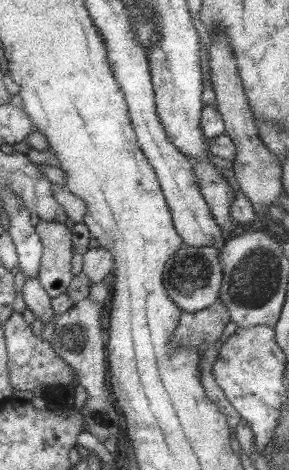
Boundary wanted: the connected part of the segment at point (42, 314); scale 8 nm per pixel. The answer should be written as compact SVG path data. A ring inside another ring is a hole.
M39 275L31 276L25 281L22 287L22 295L26 307L34 313L35 317L38 317L43 325L49 325L53 319L56 321L58 316L53 312L53 307L51 307L52 297L41 285Z

